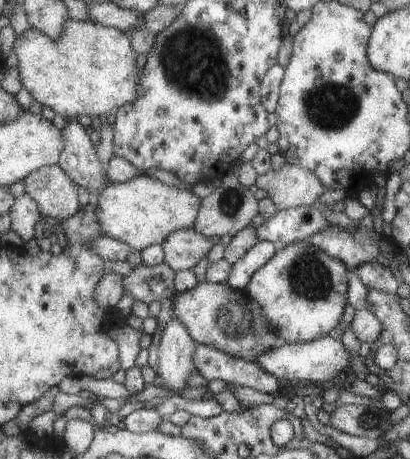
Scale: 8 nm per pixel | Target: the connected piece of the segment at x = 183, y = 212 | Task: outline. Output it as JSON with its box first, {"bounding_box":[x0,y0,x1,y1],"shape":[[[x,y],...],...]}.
{"bounding_box":[92,174,200,252],"shape":[[[145,174],[130,181],[109,182],[92,202],[102,235],[121,241],[131,251],[138,252],[149,245],[160,245],[173,229],[192,228],[200,212],[199,199],[191,191],[163,184]]]}

